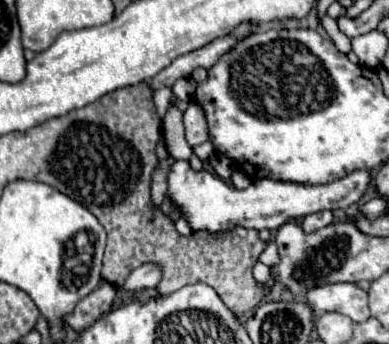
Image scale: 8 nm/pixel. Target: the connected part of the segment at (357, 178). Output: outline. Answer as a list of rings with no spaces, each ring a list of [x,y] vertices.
[[[175,161],[173,173],[169,175],[169,197],[181,209],[183,217],[191,223],[193,231],[227,231],[233,227],[247,229],[279,229],[283,223],[291,219],[305,217],[309,213],[317,213],[323,209],[347,209],[357,203],[367,191],[371,181],[371,171],[353,171],[343,179],[325,183],[325,185],[297,185],[291,181],[273,181],[261,179],[251,183],[247,189],[237,189],[223,181],[221,177],[201,169],[191,169],[189,161]]]

